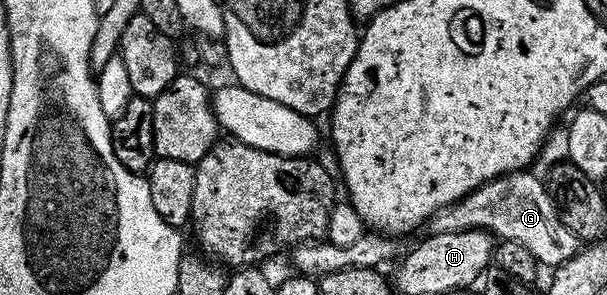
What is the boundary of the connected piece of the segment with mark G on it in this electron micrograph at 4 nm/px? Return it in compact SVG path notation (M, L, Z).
M530 171L507 173L485 182L448 209L440 209L431 218L429 229L431 233L485 229L496 238L521 243L521 247L532 253L543 267L565 263L581 248L579 238L561 223L551 196L547 194L546 184L538 181Z

